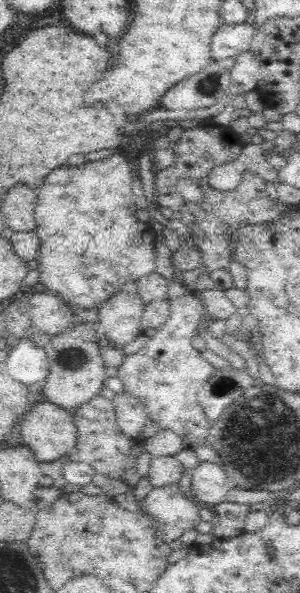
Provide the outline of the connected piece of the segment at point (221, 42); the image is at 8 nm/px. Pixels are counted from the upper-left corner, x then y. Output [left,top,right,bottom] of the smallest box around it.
[212,24,259,60]

